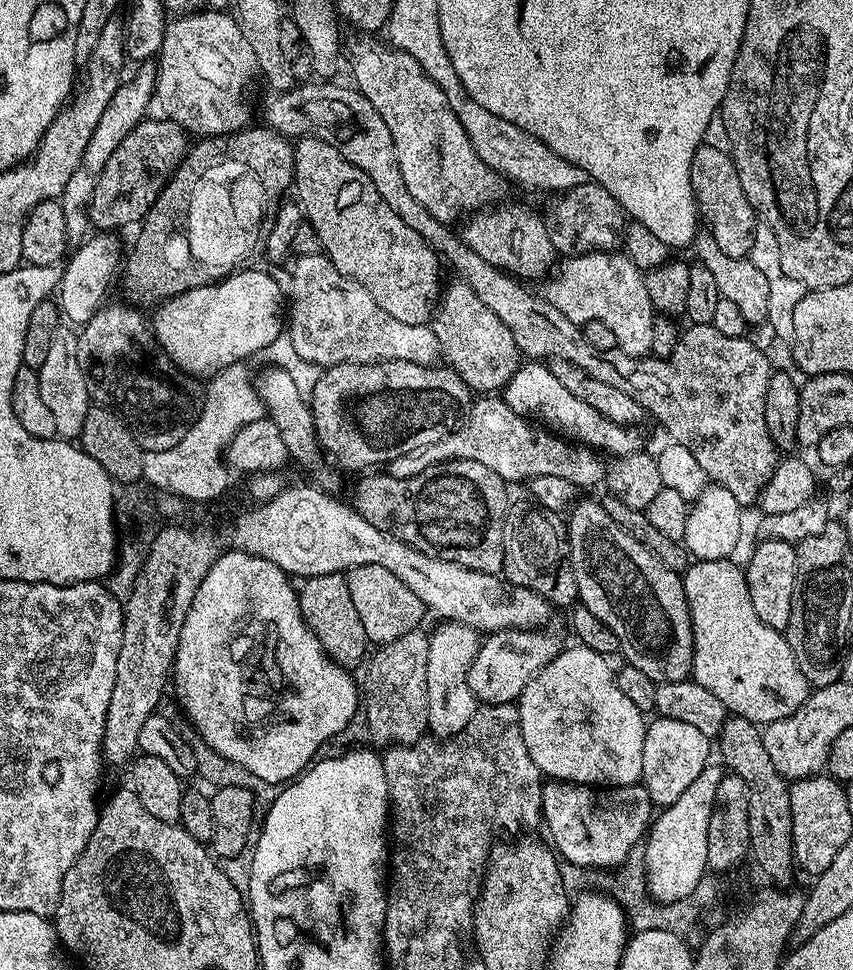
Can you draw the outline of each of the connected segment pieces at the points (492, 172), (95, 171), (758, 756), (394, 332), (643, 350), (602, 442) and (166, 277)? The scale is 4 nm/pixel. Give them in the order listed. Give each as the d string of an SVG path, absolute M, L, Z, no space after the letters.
M356 34L349 44L347 41L346 52L352 55L355 87L382 114L382 122L386 122L390 138L394 138L394 152L406 190L430 214L441 218L447 217L447 212L471 213L499 201L505 177L477 154L462 122L448 105L446 94L410 54L391 46L383 48L376 39L372 34Z
M152 60L143 61L137 68L139 69L133 76L132 82L126 80L121 83L109 106L107 106L104 114L100 117L98 126L94 128L92 136L90 136L90 142L88 142L88 146L84 150L78 168L76 168L76 171L74 171L66 183L66 188L64 188L60 197L66 219L67 240L71 247L79 247L86 239L85 233L82 234L80 232L89 231L87 206L91 202L92 192L94 192L96 182L98 182L104 165L108 162L114 150L118 148L120 142L124 140L125 136L139 122L145 119L149 100L155 90L157 63Z
M729 715L718 737L720 756L730 769L731 775L742 778L748 791L748 813L750 814L750 838L748 846L751 859L760 863L760 868L776 886L788 886L794 873L792 859L792 823L790 822L790 784L770 762L766 754L761 729L744 716Z
M301 256L295 262L286 332L305 364L320 364L321 369L332 368L335 364L370 364L378 360L435 365L441 359L440 343L428 324L410 326L410 322L390 318L358 281L337 270L327 256Z
M597 250L584 252L581 256L569 256L555 269L551 277L552 285L546 293L547 299L562 314L572 316L574 310L572 304L584 304L584 316L589 320L606 322L616 339L616 347L621 348L631 356L646 356L650 353L650 342L652 341L652 317L654 309L650 302L650 294L646 294L646 282L644 273L634 266L634 262L623 251L608 252L612 250Z
M521 363L514 378L510 378L508 385L502 389L502 399L508 403L510 410L514 410L520 416L543 422L549 429L583 447L599 450L601 453L609 452L609 457L625 456L631 452L641 451L645 447L639 427L610 422L602 418L602 414L598 414L594 406L586 406L586 402L574 398L574 394L570 394L570 390L566 390L566 386L562 386L558 378L554 378L547 363Z
M175 176L170 177L140 224L138 238L124 264L125 299L133 305L144 306L144 303L156 297L160 300L172 299L190 289L217 281L218 271L197 262L190 252L190 244L183 232L189 199L182 192L182 188L176 188Z

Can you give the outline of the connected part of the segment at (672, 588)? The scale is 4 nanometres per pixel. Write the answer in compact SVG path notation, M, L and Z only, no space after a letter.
M582 500L566 516L570 562L579 603L614 630L620 639L620 652L625 656L623 659L642 670L646 678L657 685L689 679L694 638L681 573L667 568L658 558L654 558L654 554L650 554L650 550L646 550L646 546L642 546L642 542L630 538L630 534L618 527L610 514L606 514L603 503Z

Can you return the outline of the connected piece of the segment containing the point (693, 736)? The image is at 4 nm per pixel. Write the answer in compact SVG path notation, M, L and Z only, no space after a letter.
M661 716L653 718L647 723L643 736L641 781L653 803L665 808L674 803L708 765L712 740L686 722Z

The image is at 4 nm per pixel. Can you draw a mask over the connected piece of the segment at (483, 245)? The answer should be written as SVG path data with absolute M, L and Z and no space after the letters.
M497 203L491 210L473 215L473 220L462 228L464 240L474 250L474 254L486 258L486 262L490 262L495 268L516 276L520 274L547 277L557 263L558 253L554 242L550 242L550 234L544 225L544 216L531 212L524 204L504 203Z

